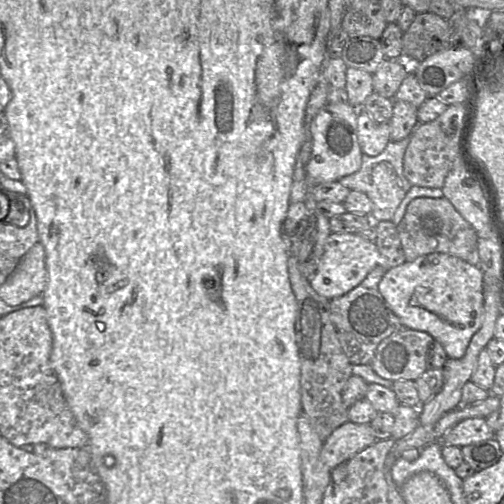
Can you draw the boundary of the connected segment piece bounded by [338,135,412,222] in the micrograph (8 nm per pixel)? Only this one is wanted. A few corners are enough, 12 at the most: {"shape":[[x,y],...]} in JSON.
{"shape":[[410,138],[390,141],[338,181],[361,191],[375,222],[391,220],[412,187],[403,173]]}

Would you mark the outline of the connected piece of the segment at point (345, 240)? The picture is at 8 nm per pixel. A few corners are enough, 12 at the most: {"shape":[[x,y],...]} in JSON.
{"shape":[[332,232],[310,284],[331,300],[376,265],[375,242]]}

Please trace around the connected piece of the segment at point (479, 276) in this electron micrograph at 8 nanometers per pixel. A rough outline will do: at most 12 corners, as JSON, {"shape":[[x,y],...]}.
{"shape":[[446,253],[387,270],[378,289],[403,328],[448,358],[483,323],[483,273]]}

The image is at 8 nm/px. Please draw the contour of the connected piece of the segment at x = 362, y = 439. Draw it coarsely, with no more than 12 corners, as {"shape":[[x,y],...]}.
{"shape":[[348,421],[324,441],[332,470],[376,441],[370,423]]}

